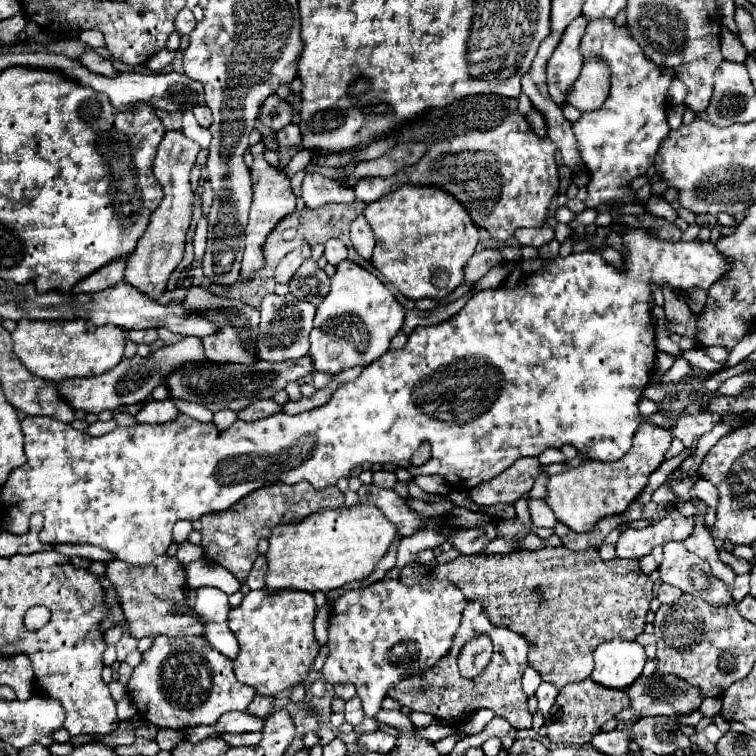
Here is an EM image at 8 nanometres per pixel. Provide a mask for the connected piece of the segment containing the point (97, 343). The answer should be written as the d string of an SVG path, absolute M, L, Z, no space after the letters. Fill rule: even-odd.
M19 320L13 336L13 352L25 368L45 380L97 376L115 368L123 358L125 332L117 326L87 326L85 322L63 320ZM97 330L97 332L93 332Z

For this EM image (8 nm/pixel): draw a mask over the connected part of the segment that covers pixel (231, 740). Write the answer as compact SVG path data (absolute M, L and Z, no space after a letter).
M245 732L245 734L223 734L221 736L231 746L257 746L261 742L261 732Z

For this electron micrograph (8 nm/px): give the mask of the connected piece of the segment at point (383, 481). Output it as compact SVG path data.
M379 470L379 472L373 472L373 484L379 488L393 488L397 484L397 476L393 472Z

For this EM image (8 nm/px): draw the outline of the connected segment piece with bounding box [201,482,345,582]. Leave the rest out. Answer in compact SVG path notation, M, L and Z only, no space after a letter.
M305 482L295 486L271 484L245 496L225 512L213 512L201 516L201 536L203 536L201 546L209 560L225 566L229 572L235 574L235 578L239 578L239 582L245 582L257 558L257 542L261 538L269 538L275 526L293 524L323 508L341 508L343 504L345 504L343 492L339 492L337 486L323 488L321 492L317 492L311 484Z

